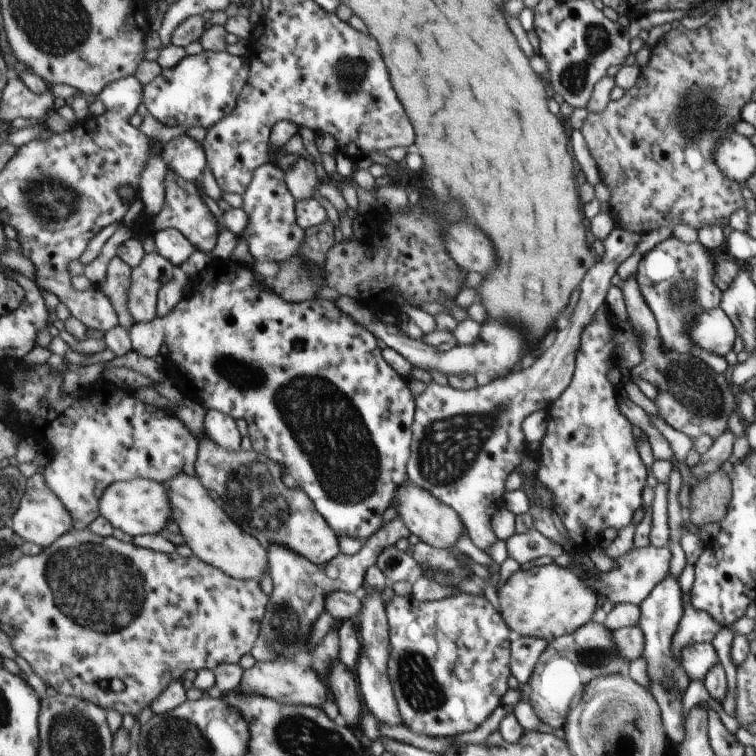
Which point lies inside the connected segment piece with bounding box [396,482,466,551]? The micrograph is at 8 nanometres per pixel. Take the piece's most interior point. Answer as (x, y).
(436, 524)

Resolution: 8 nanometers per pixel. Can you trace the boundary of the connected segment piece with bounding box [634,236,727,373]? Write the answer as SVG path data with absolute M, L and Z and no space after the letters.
M670 236L640 258L634 278L656 320L665 348L697 357L716 373L723 373L727 370L725 359L690 342L688 335L694 317L700 312L716 309L721 302L722 292L714 283L716 270L709 249L699 241L684 243Z

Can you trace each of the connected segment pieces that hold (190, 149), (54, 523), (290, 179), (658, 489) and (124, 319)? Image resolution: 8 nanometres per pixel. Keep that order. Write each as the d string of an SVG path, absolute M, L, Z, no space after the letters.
M187 134L177 136L165 144L163 160L169 170L177 172L187 182L198 181L206 166L203 146Z
M41 472L27 478L25 496L14 514L11 526L25 541L37 543L42 547L51 546L74 528L74 520L69 509L57 494L49 488L45 480L45 475Z
M297 156L297 159L285 170L285 186L295 200L312 198L319 186L312 163L303 156Z
M658 483L653 489L653 501L650 505L651 514L651 531L649 534L649 545L654 548L668 546L670 538L667 523L667 491L668 483Z
M117 255L107 265L106 276L98 289L105 291L116 306L120 316L120 325L133 328L137 322L130 309L130 291L132 290L133 267Z

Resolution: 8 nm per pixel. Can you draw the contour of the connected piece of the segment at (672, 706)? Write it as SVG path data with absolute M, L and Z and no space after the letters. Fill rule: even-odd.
M667 575L653 589L649 595L639 604L640 618L638 626L643 634L644 650L640 655L647 661L647 675L650 679L648 690L655 703L662 711L662 721L665 731L668 732L672 747L678 746L683 737L683 724L681 724L681 698L688 686L687 678L679 662L672 658L671 643L679 628L682 618L682 593L680 592L677 578Z

